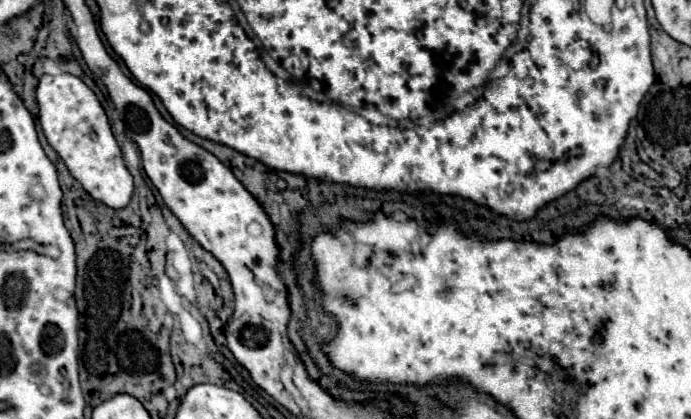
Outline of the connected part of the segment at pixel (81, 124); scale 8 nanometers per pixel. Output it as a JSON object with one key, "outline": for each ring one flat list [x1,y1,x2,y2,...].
{"outline":[[45,74,37,86,37,104,41,128,53,150,69,168,71,176,85,188,89,196,103,202,105,206,115,210,125,208,134,192,134,179,125,168,105,110,93,90,85,86,77,76]]}

